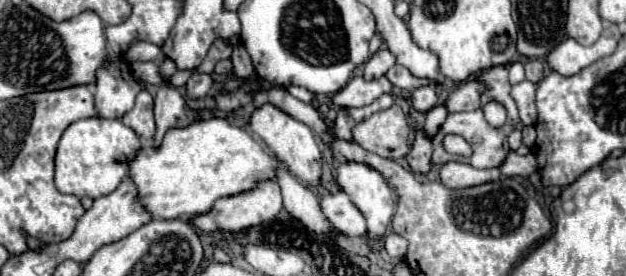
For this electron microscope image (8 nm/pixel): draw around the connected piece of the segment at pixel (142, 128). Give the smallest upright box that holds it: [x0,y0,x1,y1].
[123,91,155,143]

